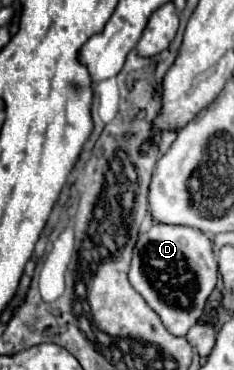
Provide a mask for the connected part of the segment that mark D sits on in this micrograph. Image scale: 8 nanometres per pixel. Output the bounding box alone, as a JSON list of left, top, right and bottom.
[129,223,217,335]

